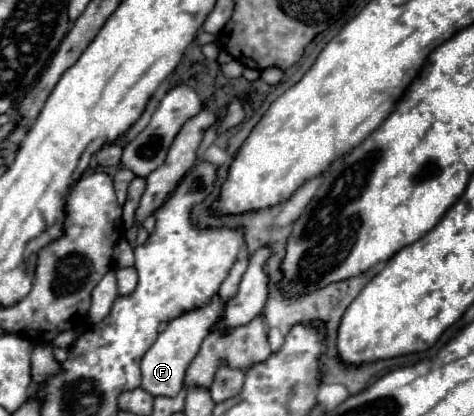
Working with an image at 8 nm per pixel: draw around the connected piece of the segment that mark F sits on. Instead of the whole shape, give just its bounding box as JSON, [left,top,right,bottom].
[142,297,222,397]

